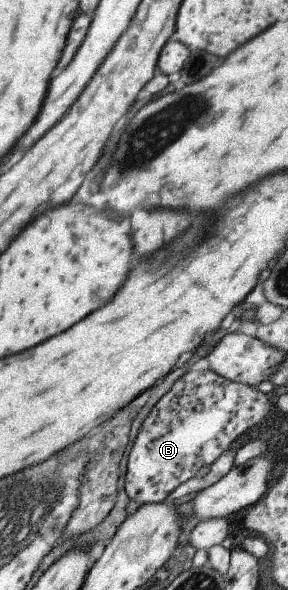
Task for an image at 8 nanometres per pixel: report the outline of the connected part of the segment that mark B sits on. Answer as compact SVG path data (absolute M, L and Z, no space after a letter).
M211 368L187 370L153 405L141 423L128 451L124 491L129 500L140 504L162 502L178 485L193 478L201 467L211 465L221 452L241 433L253 425L261 425L272 409L270 399L251 386L229 381Z

